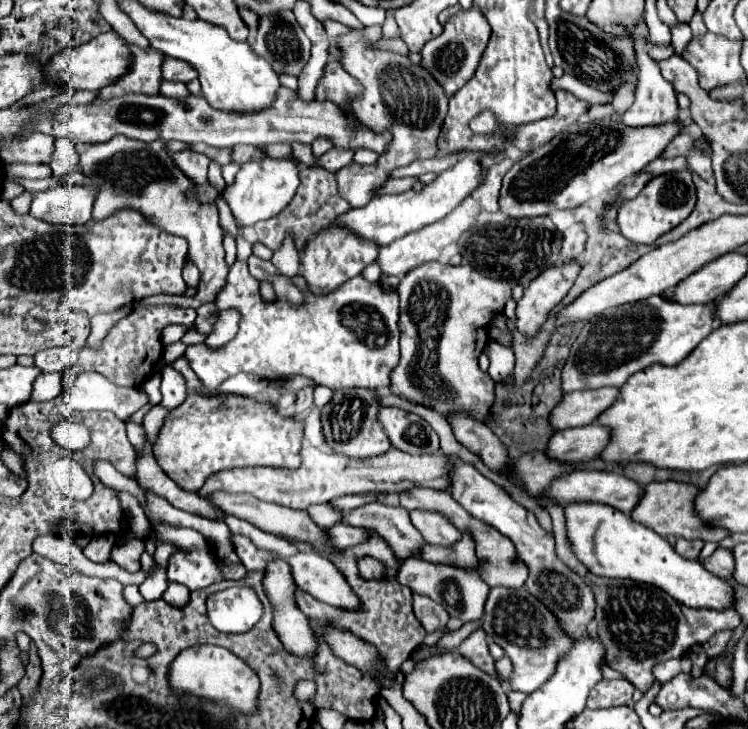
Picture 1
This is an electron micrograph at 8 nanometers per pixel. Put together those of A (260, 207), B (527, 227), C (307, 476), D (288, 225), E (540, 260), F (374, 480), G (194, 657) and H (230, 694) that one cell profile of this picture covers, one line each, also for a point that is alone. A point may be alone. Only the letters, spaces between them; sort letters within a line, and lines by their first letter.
A
B E
C F
D
G H

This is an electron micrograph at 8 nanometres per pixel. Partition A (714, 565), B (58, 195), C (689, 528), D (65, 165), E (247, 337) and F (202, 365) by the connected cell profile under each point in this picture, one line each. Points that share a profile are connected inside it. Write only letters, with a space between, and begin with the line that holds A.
A
B
C
D
E F

